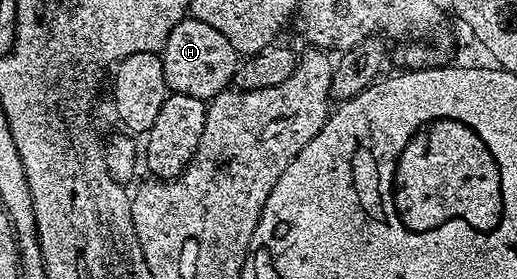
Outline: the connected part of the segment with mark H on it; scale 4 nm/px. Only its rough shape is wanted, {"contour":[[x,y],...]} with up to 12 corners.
{"contour":[[185,16],[159,56],[174,94],[211,100],[238,55],[218,28]]}

